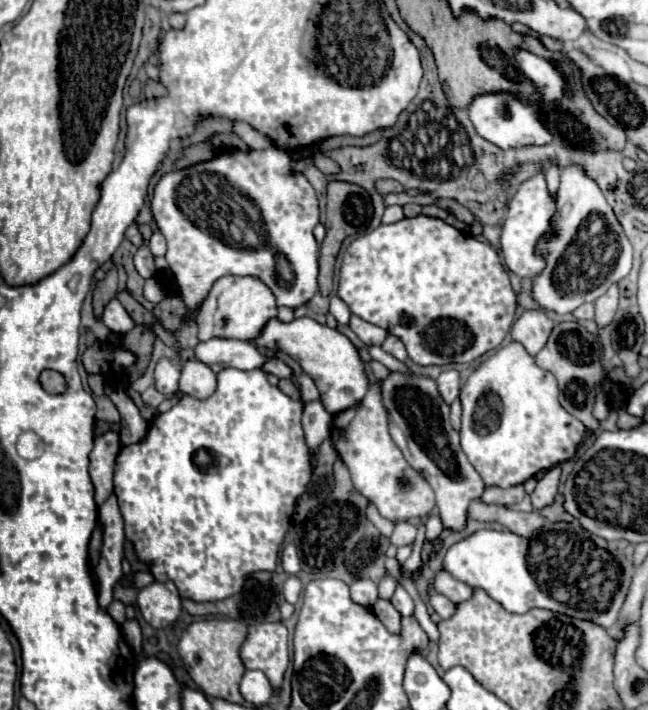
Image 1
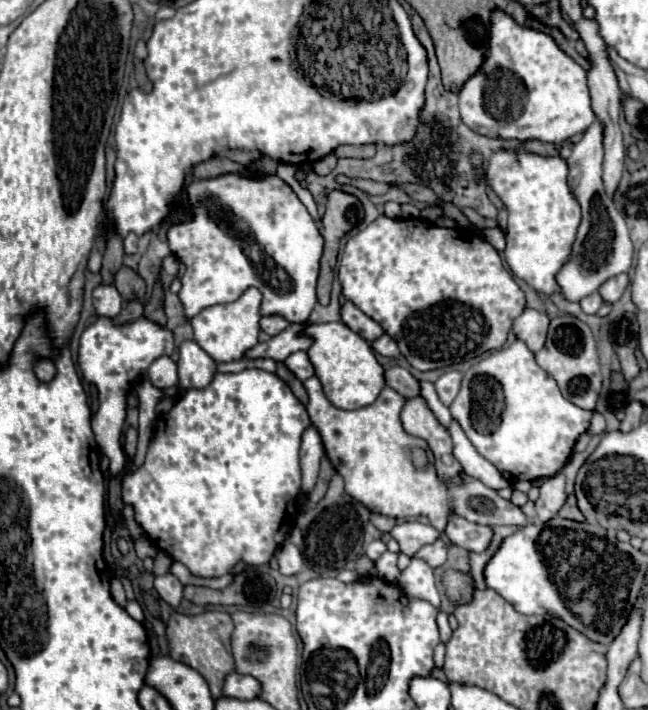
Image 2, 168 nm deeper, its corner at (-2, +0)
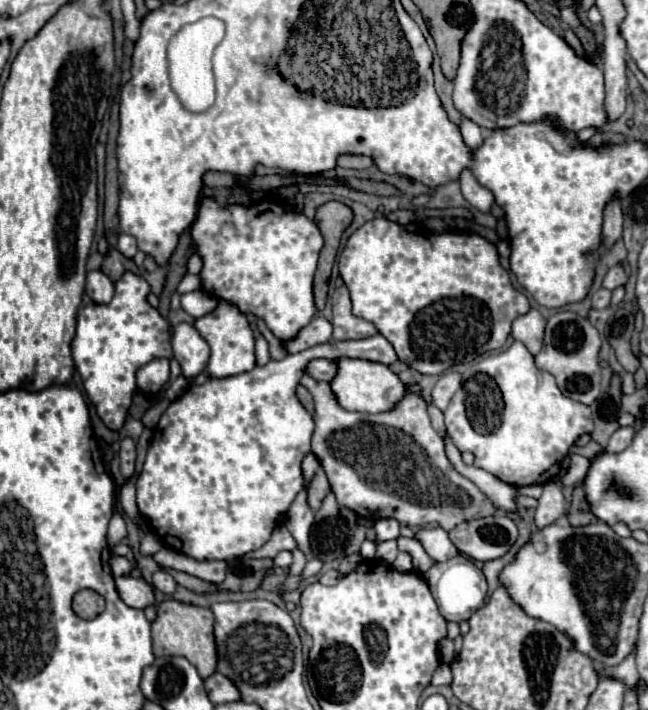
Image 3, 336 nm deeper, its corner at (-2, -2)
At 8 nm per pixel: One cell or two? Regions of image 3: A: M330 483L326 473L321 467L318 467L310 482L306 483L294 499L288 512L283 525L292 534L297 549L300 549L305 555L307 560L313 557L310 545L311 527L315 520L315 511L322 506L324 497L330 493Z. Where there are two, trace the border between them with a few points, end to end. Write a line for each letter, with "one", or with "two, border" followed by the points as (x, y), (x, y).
A: two, border (306, 486), (307, 504), (314, 511)

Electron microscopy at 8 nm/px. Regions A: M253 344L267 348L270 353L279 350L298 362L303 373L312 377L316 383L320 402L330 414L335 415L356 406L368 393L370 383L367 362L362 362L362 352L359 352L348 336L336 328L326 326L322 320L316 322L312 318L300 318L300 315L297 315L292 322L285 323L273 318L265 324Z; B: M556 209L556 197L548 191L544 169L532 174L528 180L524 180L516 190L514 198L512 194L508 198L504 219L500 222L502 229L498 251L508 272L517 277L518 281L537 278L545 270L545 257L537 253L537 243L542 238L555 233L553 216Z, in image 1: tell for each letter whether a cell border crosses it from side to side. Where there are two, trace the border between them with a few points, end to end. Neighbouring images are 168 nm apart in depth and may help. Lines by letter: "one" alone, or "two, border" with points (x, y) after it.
A: one
B: one

